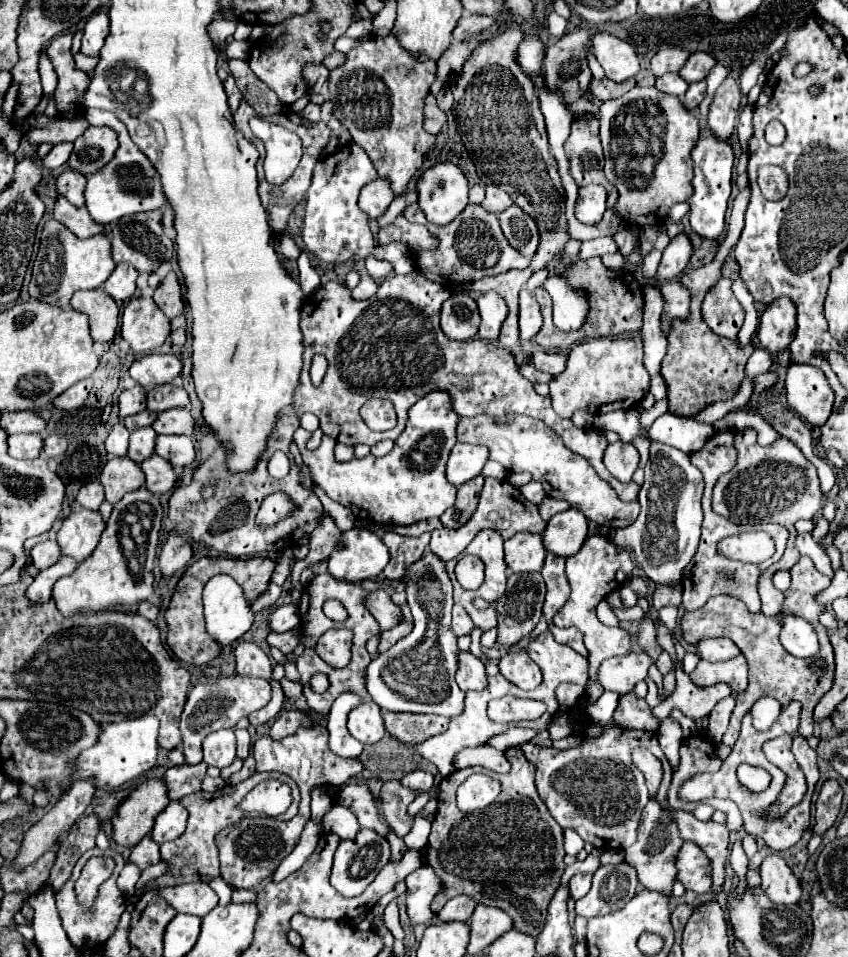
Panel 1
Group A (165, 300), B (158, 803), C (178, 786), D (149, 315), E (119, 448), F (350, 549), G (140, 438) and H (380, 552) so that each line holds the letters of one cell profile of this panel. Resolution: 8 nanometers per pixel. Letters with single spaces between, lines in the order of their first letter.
A
B
C
D
E
F H
G

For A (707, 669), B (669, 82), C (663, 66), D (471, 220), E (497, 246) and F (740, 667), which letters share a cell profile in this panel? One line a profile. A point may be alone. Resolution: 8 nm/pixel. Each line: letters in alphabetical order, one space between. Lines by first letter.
A F
B
C
D E

